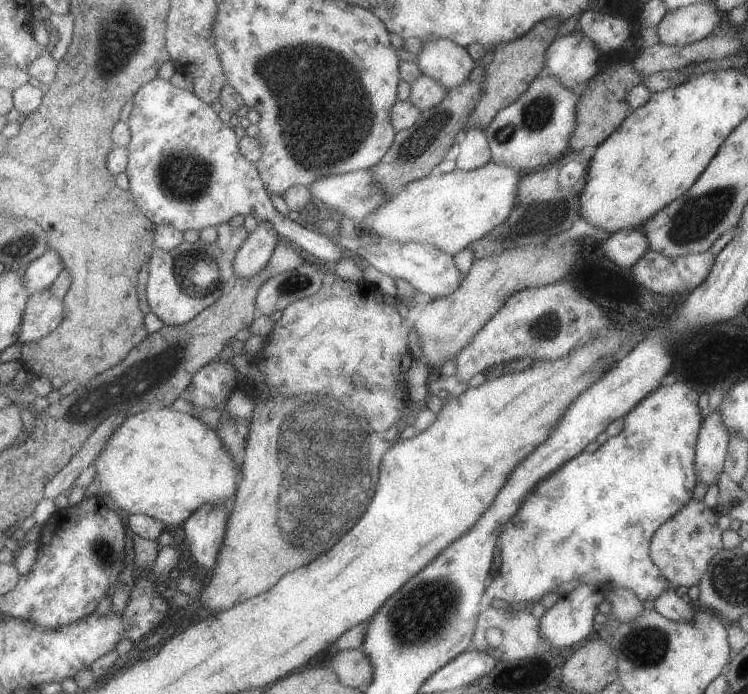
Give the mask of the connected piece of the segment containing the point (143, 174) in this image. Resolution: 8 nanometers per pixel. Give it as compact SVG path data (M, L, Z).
M154 79L134 92L129 124L132 131L132 142L128 147L130 160L126 171L129 191L134 195L141 213L153 225L172 225L179 231L192 229L201 232L211 226L218 228L235 215L251 216L258 222L271 223L281 238L297 244L314 261L324 263L327 267L350 258L350 253L358 256L329 235L301 221L291 221L288 217L283 217L274 206L256 164L241 153L239 136L235 134L235 130L221 120L211 104L204 102L193 91L174 86L169 79Z

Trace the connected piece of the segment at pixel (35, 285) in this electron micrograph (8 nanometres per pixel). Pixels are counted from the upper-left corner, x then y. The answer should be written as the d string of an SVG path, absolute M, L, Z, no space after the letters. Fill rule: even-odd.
M49 249L44 256L24 269L28 294L51 289L64 269L62 260L59 262L59 254L54 249Z

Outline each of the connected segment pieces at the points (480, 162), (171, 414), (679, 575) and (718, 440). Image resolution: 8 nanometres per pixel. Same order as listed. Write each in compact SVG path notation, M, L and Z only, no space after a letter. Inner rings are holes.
M472 124L462 135L454 154L458 169L472 172L492 162L492 153L486 130Z
M151 407L129 417L112 435L107 447L95 460L96 475L84 497L109 494L130 515L145 514L161 520L168 528L184 525L207 504L219 507L236 497L242 479L242 468L224 444L217 430L189 413L171 407Z
M689 500L683 509L655 530L650 539L648 556L671 587L689 588L697 585L706 570L707 562L722 550L722 532L716 524L718 517L715 508L709 509L701 501Z
M717 412L702 420L694 447L693 469L696 481L705 487L716 485L726 456L729 436Z

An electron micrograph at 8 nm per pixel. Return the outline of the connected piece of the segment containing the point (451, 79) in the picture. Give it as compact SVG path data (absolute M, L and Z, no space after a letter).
M449 38L423 42L417 59L421 71L440 81L448 90L460 86L476 68L468 48Z

